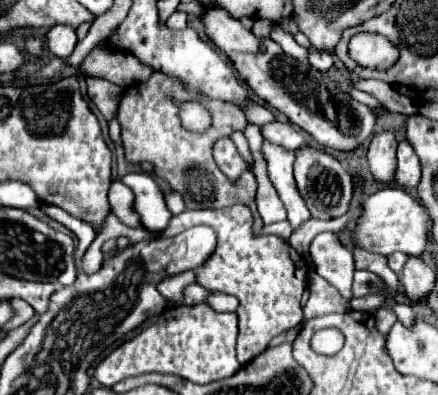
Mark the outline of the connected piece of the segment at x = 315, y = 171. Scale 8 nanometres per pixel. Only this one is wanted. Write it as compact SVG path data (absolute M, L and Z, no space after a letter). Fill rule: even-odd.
M306 147L296 151L296 163L294 163L294 177L300 189L302 199L312 205L310 213L316 219L334 219L340 217L348 211L350 199L352 199L352 175L348 175L348 171L342 167L342 163L338 159L334 159L332 155Z

